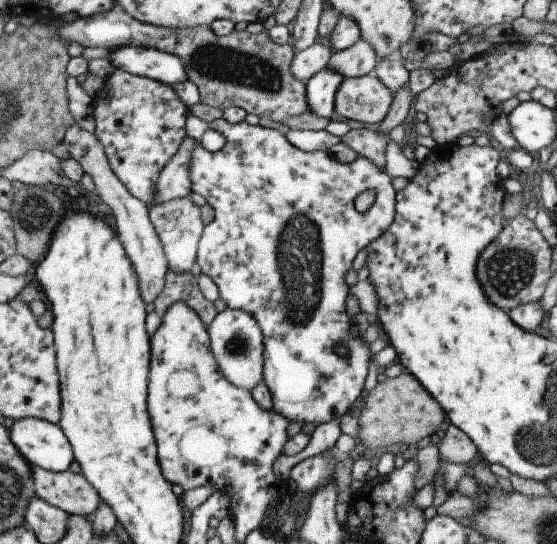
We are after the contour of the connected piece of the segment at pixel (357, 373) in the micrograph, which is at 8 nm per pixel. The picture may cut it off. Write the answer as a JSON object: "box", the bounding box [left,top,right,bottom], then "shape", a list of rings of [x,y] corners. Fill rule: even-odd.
{"box":[189,117,395,424],"shape":[[[222,117],[207,124],[210,130],[216,130],[224,137],[224,145],[219,150],[211,152],[200,145],[193,147],[189,153],[189,177],[192,192],[200,194],[210,208],[213,210],[212,222],[204,226],[202,234],[197,242],[196,264],[202,273],[210,277],[217,288],[218,296],[226,307],[240,309],[253,316],[258,328],[263,334],[263,383],[271,398],[271,409],[286,421],[301,422],[303,424],[322,424],[328,420],[341,417],[354,404],[358,396],[365,392],[363,388],[366,378],[367,361],[369,351],[362,342],[353,339],[348,334],[351,317],[344,310],[344,301],[348,295],[348,286],[344,284],[344,273],[350,268],[352,259],[362,248],[371,243],[379,234],[386,230],[392,222],[393,206],[395,203],[395,191],[389,182],[388,175],[376,167],[370,159],[357,155],[350,163],[338,162],[324,151],[304,152],[294,148],[284,135],[273,129],[262,128],[258,125],[250,125],[245,121],[234,124],[226,122]],[[374,191],[373,204],[365,212],[358,213],[353,209],[353,200],[358,193]],[[338,344],[345,345],[344,355],[337,354],[334,348]]]}

